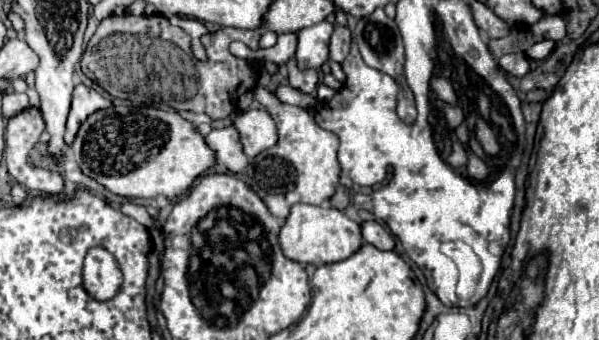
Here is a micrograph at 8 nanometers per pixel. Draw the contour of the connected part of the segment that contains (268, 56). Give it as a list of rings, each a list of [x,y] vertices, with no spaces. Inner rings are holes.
[[[281,34],[277,38],[275,46],[265,48],[265,50],[255,50],[253,58],[267,60],[267,62],[273,62],[277,66],[283,66],[295,54],[295,48],[297,48],[297,36],[295,34]]]

